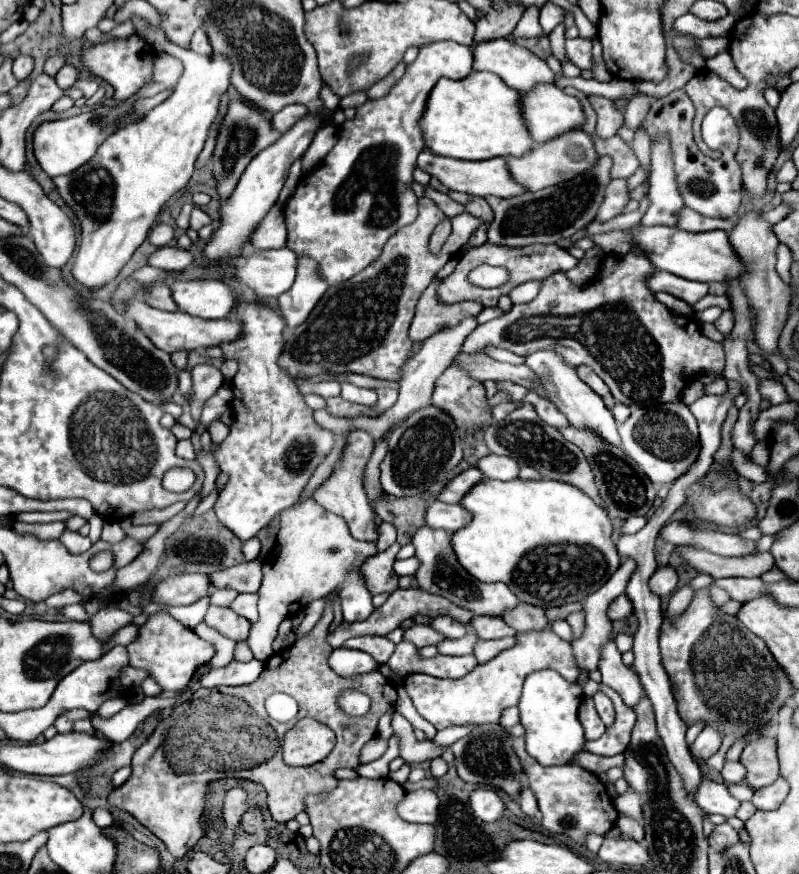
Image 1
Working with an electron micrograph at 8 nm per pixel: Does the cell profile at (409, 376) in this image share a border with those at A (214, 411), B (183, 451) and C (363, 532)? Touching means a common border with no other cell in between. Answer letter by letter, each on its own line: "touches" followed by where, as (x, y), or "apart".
A: apart
B: apart
C: touches (366, 432)

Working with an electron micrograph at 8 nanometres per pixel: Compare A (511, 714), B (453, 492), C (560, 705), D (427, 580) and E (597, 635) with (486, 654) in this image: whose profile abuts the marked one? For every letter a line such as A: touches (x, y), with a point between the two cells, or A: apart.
A: apart
B: apart
C: apart
D: apart
E: apart

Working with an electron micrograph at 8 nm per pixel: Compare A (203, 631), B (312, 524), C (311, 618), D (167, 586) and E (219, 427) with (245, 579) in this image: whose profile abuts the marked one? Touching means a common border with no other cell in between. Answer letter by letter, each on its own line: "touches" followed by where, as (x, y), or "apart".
A: apart
B: touches (262, 576)
C: apart
D: touches (210, 580)
E: apart

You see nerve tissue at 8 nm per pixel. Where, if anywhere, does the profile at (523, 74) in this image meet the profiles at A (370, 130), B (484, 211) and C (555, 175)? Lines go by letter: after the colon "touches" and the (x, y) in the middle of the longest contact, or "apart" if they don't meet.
A: touches (472, 58)
B: apart
C: apart

